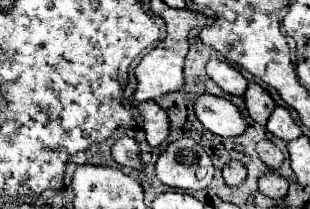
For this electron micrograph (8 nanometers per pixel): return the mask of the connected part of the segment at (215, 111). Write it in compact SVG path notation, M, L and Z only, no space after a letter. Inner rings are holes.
M199 95L195 113L205 129L221 137L239 137L247 129L241 111L231 101L215 95Z

